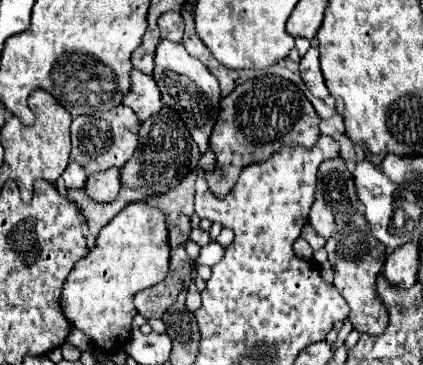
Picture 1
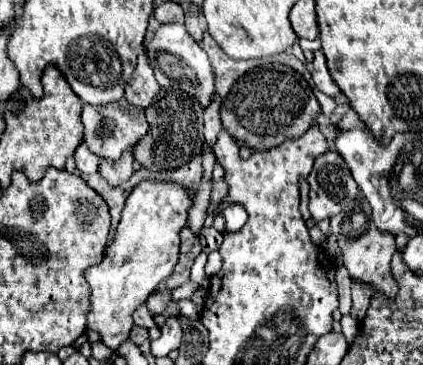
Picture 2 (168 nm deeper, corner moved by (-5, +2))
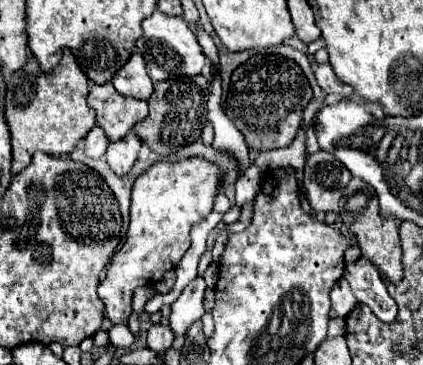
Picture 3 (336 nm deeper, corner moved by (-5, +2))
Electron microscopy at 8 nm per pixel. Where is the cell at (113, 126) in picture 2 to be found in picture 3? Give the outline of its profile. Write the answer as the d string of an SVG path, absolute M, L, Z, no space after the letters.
M93 83L87 101L97 111L97 123L105 129L109 141L123 139L147 115L147 101L119 95L113 83Z

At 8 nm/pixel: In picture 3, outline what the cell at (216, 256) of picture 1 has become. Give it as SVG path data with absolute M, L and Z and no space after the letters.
M195 277L179 295L179 299L171 305L171 317L169 325L175 335L183 335L187 327L195 321L199 321L205 315L203 309L203 293L205 293L205 279Z

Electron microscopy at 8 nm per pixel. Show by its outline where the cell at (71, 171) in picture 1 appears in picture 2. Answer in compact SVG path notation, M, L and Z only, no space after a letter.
M81 143L81 145L77 147L73 159L75 159L75 167L77 167L83 175L93 175L93 173L97 173L99 159L97 159L97 155L93 155L93 153L85 147L85 143Z

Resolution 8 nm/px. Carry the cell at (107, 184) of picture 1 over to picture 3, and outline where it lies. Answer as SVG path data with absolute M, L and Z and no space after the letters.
M131 129L129 135L125 135L123 139L109 143L107 147L107 161L111 165L111 169L117 175L125 175L131 171L137 155L141 149L141 139L137 137L137 133Z

